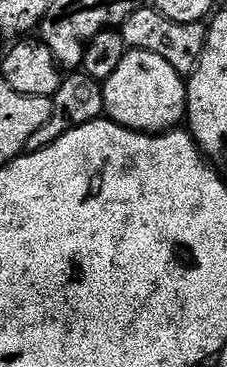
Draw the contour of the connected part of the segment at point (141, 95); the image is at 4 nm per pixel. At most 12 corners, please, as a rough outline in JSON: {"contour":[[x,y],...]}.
{"contour":[[129,49],[103,84],[104,114],[132,131],[179,128],[185,76]]}

